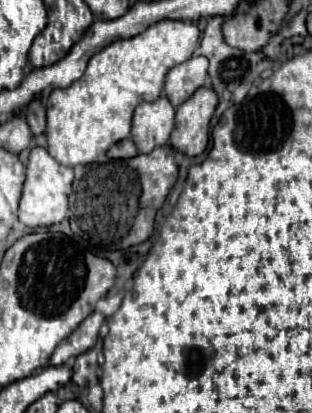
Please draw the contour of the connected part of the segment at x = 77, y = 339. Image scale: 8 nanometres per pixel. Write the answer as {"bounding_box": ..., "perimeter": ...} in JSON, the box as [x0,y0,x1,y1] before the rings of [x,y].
{"bounding_box":[51,311,105,365],"perimeter":[[[93,311],[67,339],[63,339],[59,343],[59,347],[55,349],[55,353],[51,357],[51,365],[67,363],[67,359],[77,357],[77,355],[85,353],[87,349],[91,349],[95,345],[95,341],[97,341],[99,327],[103,325],[103,321],[105,321],[105,315]]]}

